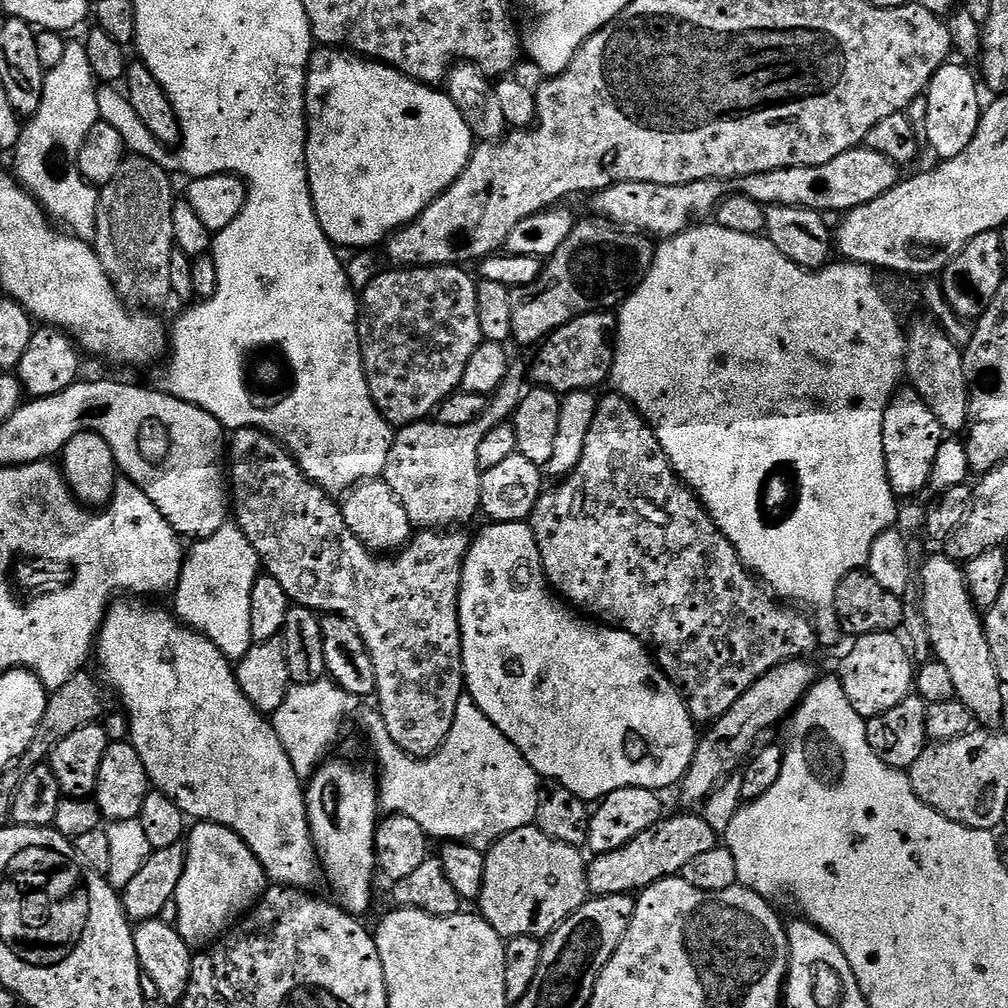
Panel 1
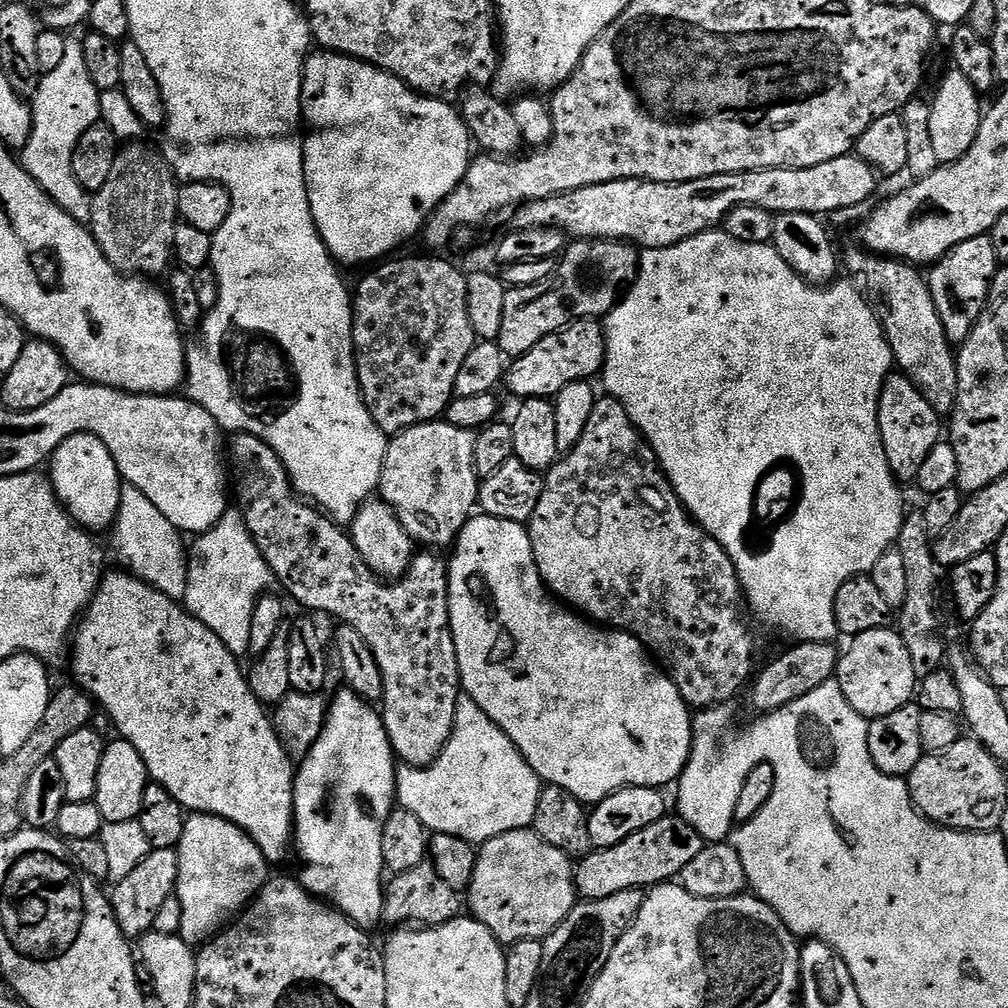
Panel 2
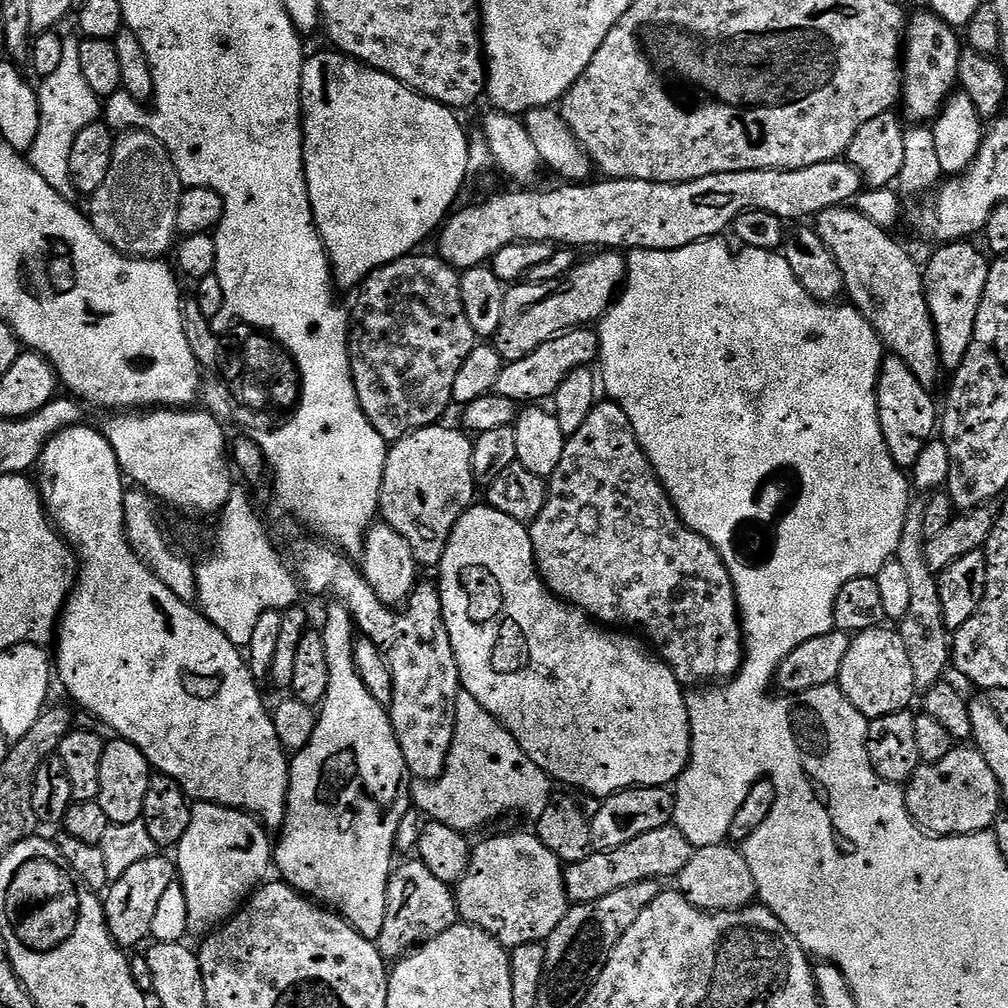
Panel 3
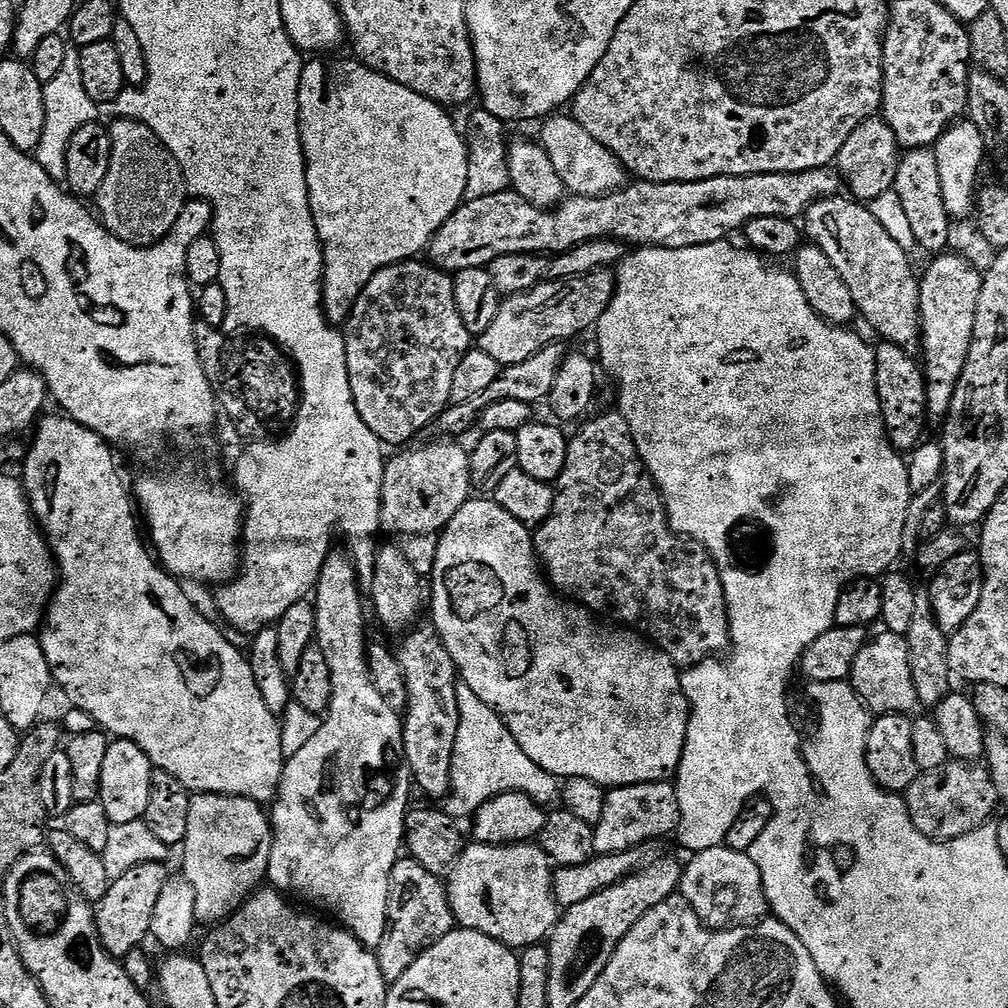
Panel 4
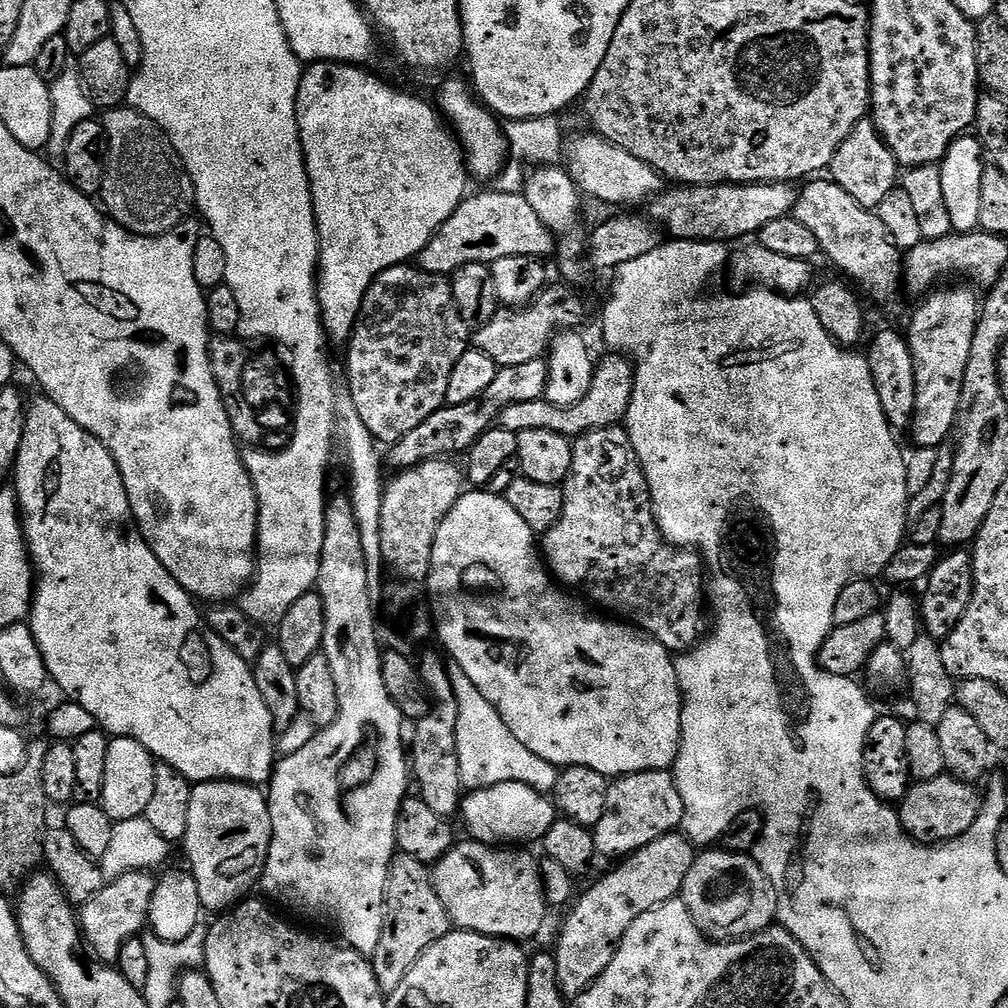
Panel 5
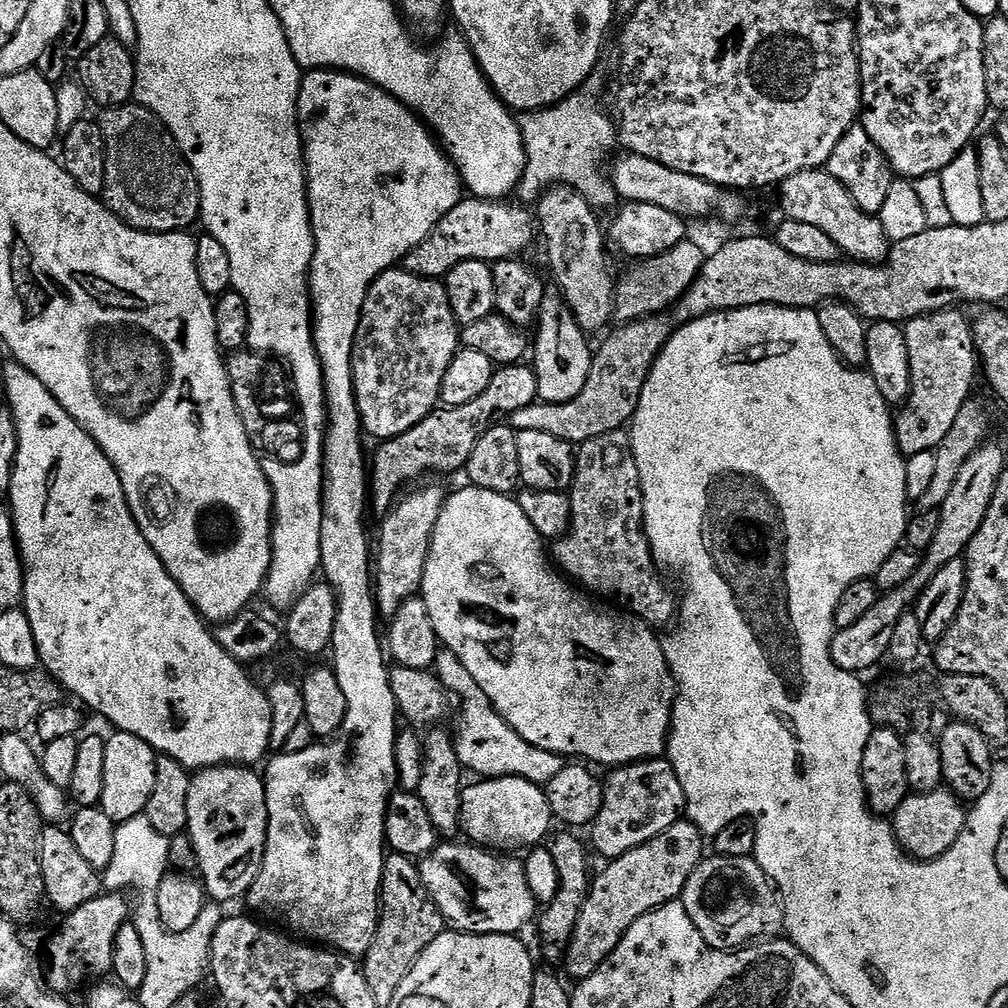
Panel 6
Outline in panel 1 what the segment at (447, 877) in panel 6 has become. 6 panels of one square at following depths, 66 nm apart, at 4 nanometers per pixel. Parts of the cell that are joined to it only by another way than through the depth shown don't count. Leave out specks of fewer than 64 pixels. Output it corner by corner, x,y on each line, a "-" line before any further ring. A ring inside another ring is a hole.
538,827
514,830
484,852
478,912
499,936
547,938
589,899
585,853
550,838

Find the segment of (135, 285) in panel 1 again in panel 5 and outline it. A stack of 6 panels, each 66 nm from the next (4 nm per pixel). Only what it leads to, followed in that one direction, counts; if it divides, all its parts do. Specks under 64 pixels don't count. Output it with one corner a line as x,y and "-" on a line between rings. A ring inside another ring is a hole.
127,106
107,109
102,123
108,139
104,181
98,193
104,199
103,211
135,236
161,236
183,224
188,211
193,211
196,195
171,138
146,114

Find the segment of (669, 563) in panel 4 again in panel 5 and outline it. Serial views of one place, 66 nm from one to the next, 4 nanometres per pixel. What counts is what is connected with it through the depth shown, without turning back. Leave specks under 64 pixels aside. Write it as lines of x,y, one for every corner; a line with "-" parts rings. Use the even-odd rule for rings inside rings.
617,426
614,428
603,428
602,430
590,430
586,434
575,437
575,439
572,440
570,475
564,479
562,487
564,489
562,514
558,518
558,522
555,526
552,527
549,532
543,533
542,536
542,556
546,561
546,567
549,573
551,573
565,589
575,590
581,597
589,596
589,598
584,598
591,601
597,609
605,608
605,610
600,610
642,629
646,634
650,634
658,642
662,642
662,646
666,646
669,652
679,654
687,652
690,648
695,648
696,645
704,639
706,629
710,624
710,612
706,607
706,569
704,561
701,560
699,552
691,548
678,548
675,544
668,543
668,541
664,539
664,536
661,535
660,527
657,526
656,519
652,513
652,499
648,493
646,474
638,462
638,454
630,442
627,427

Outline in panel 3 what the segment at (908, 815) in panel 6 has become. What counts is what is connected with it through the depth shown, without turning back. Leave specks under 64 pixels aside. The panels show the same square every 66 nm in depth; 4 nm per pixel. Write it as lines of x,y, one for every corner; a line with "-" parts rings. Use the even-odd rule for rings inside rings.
953,746
950,754
946,754
946,758
939,762
921,763
916,773
908,779
904,797
917,826
934,836
969,836
975,832
987,832
1002,816
998,778
990,770
986,758
982,758
982,754
974,746

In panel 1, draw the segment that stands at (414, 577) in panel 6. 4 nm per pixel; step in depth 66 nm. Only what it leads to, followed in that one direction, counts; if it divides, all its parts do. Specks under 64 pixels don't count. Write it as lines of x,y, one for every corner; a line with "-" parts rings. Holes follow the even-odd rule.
516,362
509,363
508,373
502,382
502,386
498,386
498,390
493,392
489,402
488,409
482,413
474,422
470,422
470,426
446,426
445,424
438,424
435,422
421,422
418,424
408,424
406,427
399,429
395,433
392,445
390,446
390,458
386,458
386,466
384,467
384,474
382,479
388,483
390,490
394,492
398,498
398,502
402,504
402,510
406,510
406,518
410,518
413,526
420,530
448,530
453,526
464,526
464,523
471,518
472,515
477,515
480,512
480,467
478,466
478,446
482,443
482,438
486,438
486,430
494,430
494,426
499,424
509,423
515,417
518,406
522,402
522,398
526,394
526,387
524,388
524,380
529,379
530,368
526,363
516,364

